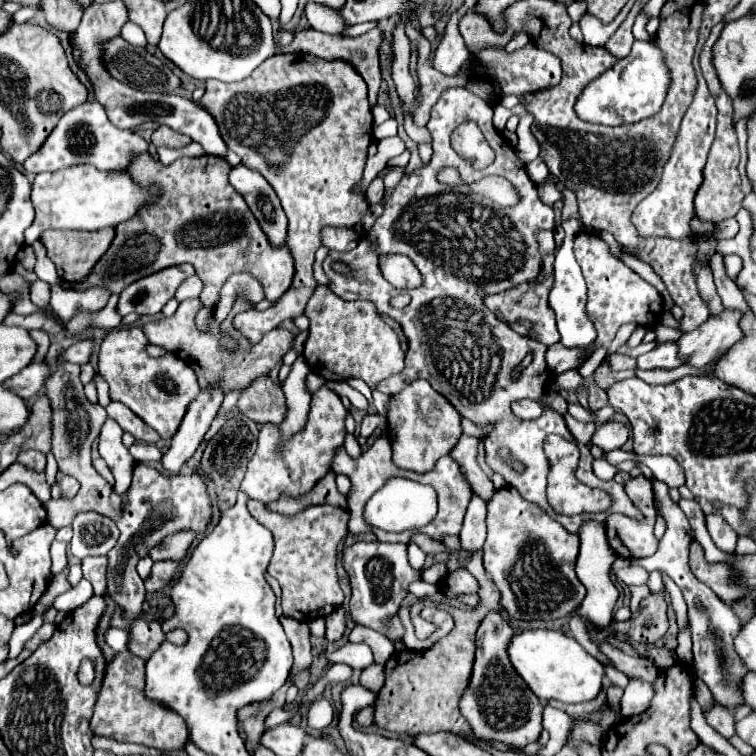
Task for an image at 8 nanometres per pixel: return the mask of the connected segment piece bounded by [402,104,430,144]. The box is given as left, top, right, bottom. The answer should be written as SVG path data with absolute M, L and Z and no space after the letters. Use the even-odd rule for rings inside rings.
M402 104L402 110L404 110L404 126L406 126L406 132L408 132L408 136L414 140L414 142L418 142L418 144L422 144L422 142L430 142L430 134L428 134L428 130L426 128L416 128L414 126L414 122L412 122L412 116L408 116L408 106L406 104Z

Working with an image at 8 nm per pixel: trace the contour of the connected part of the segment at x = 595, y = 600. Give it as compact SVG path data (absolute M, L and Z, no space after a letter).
M596 520L582 522L578 536L580 536L580 554L578 554L578 562L576 562L576 574L578 574L580 582L586 586L586 598L582 600L578 614L588 624L592 624L598 632L602 632L604 628L608 628L612 624L612 610L614 610L614 604L618 598L618 590L610 580L610 568L618 554L610 548L602 522L596 522Z

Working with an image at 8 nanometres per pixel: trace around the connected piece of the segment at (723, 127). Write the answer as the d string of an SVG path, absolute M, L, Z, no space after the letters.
M722 21L712 28L712 34L706 40L702 54L700 54L700 68L704 72L704 78L708 80L710 94L714 96L720 114L718 114L718 124L716 124L716 138L714 138L714 144L710 148L710 160L706 162L706 168L704 168L704 182L702 182L702 188L696 194L694 206L696 206L696 216L702 218L702 220L710 220L712 224L718 224L724 218L736 216L738 210L742 208L742 200L744 200L744 192L740 190L740 174L736 170L738 162L740 162L740 152L738 152L736 130L734 130L734 108L732 108L732 100L724 92L724 88L722 88L722 84L716 76L714 64L712 64L712 48L714 48L714 44L716 44L724 26L725 23Z

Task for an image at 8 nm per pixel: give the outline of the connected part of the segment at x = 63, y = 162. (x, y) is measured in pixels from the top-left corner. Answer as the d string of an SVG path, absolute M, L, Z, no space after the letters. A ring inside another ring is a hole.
M86 102L72 112L66 112L66 116L60 118L58 126L54 132L48 136L46 144L38 150L38 154L30 156L22 166L26 172L40 174L56 168L66 168L66 166L76 166L76 164L92 164L100 170L126 170L130 156L148 150L148 142L134 134L132 130L118 130L108 120L104 106L98 102ZM98 124L108 130L98 130Z

